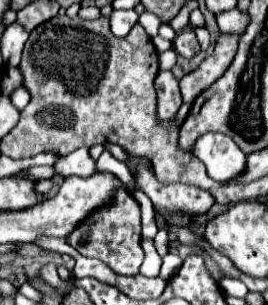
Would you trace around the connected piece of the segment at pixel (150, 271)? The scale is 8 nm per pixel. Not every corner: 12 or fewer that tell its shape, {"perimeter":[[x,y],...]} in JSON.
{"perimeter":[[142,239],[146,253],[139,272],[144,277],[160,275],[162,257],[154,239]]}

